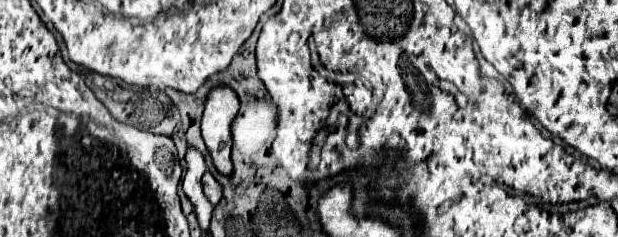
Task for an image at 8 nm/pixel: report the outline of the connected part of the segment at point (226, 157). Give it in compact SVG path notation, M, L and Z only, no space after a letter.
M227 85L213 87L205 101L203 111L203 141L211 151L213 165L219 173L229 175L231 165L231 125L239 113L239 97Z

